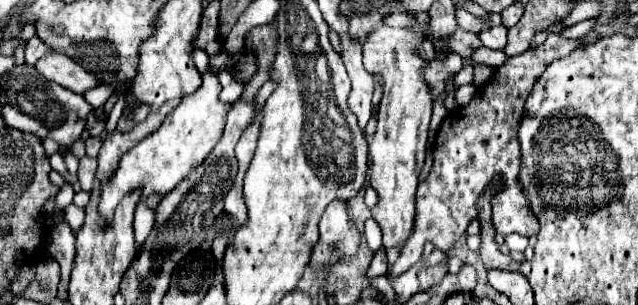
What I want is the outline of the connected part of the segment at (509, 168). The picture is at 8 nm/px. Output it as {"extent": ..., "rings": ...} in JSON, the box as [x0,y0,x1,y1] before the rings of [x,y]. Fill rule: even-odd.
{"extent":[391,33,599,275],"rings":[[[549,33],[549,37],[545,39],[543,45],[525,51],[523,55],[517,57],[509,57],[501,67],[497,67],[493,71],[493,77],[481,85],[477,89],[477,93],[473,95],[473,99],[469,101],[469,105],[465,107],[455,107],[453,111],[449,111],[449,115],[443,119],[435,143],[433,143],[433,167],[431,173],[425,181],[419,183],[417,189],[417,217],[415,217],[415,227],[411,237],[407,239],[407,245],[403,247],[403,253],[399,255],[399,259],[395,261],[395,265],[391,267],[391,275],[401,275],[403,271],[407,271],[411,265],[415,265],[419,261],[419,257],[423,255],[423,247],[425,243],[433,243],[435,249],[441,251],[449,251],[453,247],[453,243],[467,231],[469,223],[473,219],[479,219],[479,207],[477,201],[479,197],[493,187],[495,195],[491,199],[491,223],[495,227],[497,233],[507,235],[507,233],[519,233],[523,237],[535,237],[539,233],[539,221],[537,215],[531,211],[529,203],[527,203],[527,195],[519,183],[519,171],[521,171],[521,147],[519,147],[519,123],[523,119],[523,109],[525,109],[525,99],[531,93],[533,85],[537,83],[539,75],[547,69],[547,65],[559,57],[567,57],[571,51],[575,51],[579,45],[589,45],[595,43],[599,39],[597,33],[587,33],[583,37],[583,43],[579,39],[567,39],[561,37],[557,33]],[[495,177],[501,179],[501,185],[493,185]]]}

